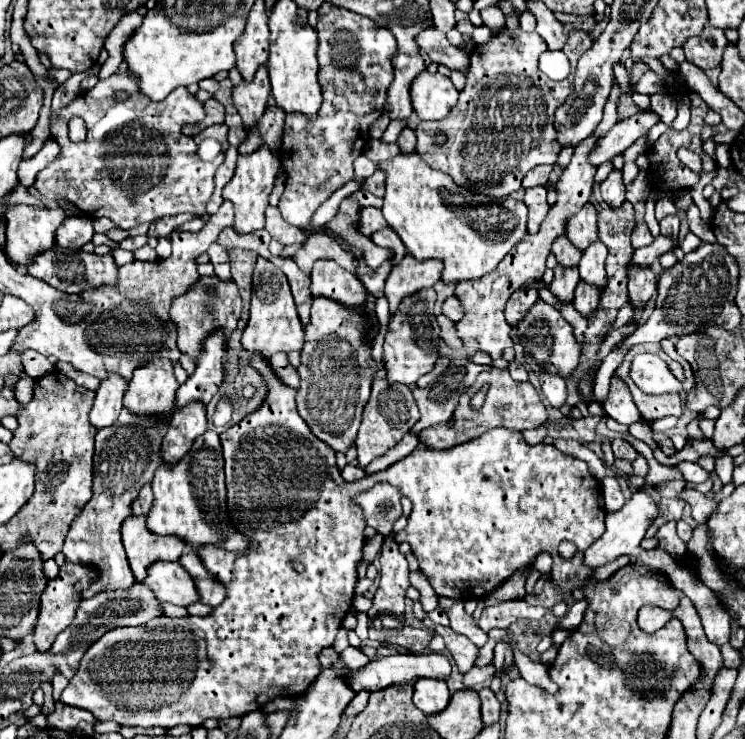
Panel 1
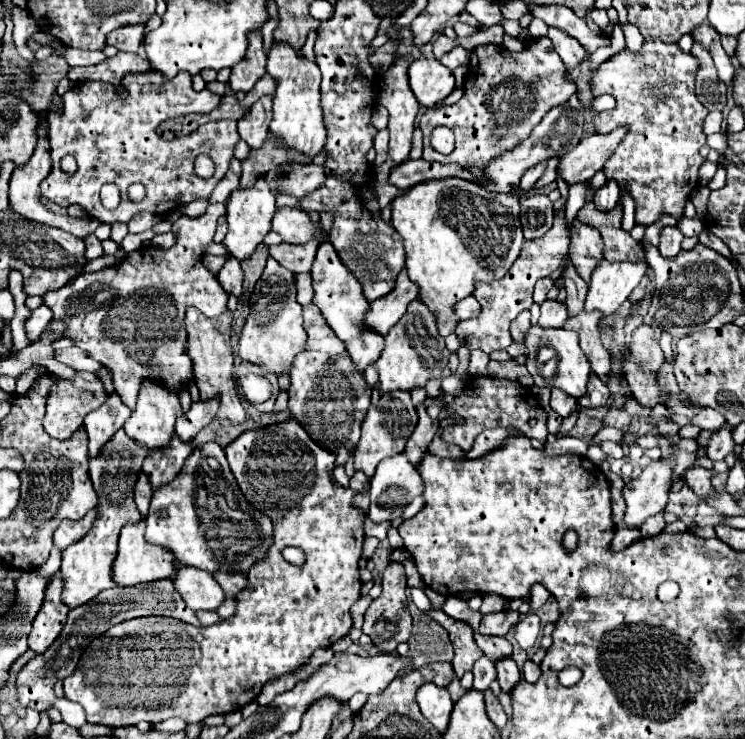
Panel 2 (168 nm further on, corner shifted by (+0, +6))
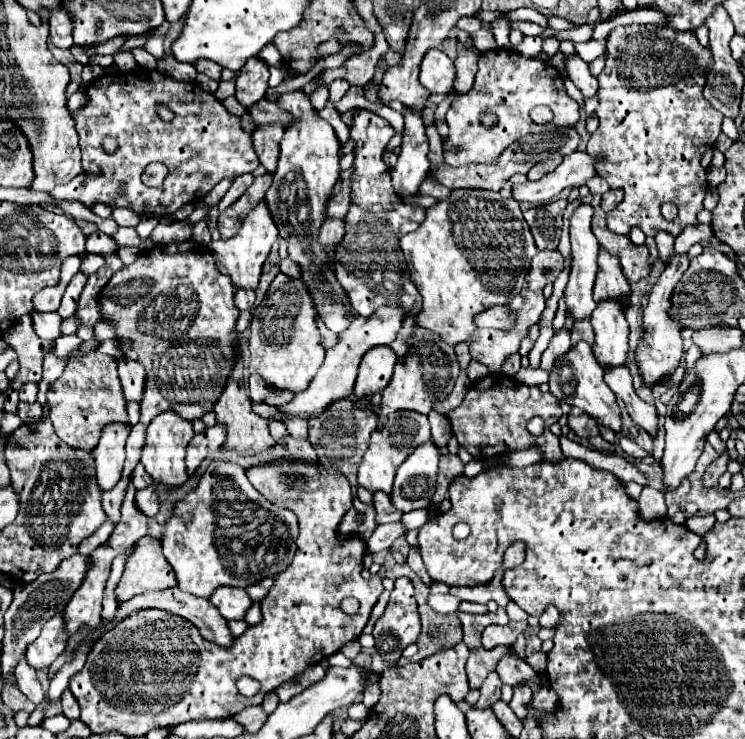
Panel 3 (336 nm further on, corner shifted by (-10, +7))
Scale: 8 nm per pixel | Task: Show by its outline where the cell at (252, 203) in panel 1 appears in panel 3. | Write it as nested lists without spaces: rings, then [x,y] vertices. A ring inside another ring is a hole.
[[[261,201],[257,207],[253,207],[249,211],[249,215],[243,219],[243,225],[239,229],[239,233],[223,243],[211,243],[211,253],[215,257],[215,263],[219,265],[219,271],[229,275],[235,287],[257,287],[259,283],[259,275],[261,275],[261,267],[271,251],[271,245],[279,239],[279,229],[273,221],[273,215],[267,207],[267,201]]]

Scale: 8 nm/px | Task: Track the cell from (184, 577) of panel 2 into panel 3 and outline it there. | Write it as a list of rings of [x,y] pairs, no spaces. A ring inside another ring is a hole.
[[[225,585],[221,589],[215,589],[209,601],[219,609],[225,619],[243,619],[245,611],[251,605],[251,599],[245,589],[231,589]]]

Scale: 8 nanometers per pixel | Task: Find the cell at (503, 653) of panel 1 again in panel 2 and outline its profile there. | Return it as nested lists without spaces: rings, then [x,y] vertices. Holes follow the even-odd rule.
[[[503,658],[495,664],[497,668],[497,682],[501,686],[503,692],[511,692],[513,686],[521,680],[521,672],[517,668],[517,664],[513,662],[513,658]]]

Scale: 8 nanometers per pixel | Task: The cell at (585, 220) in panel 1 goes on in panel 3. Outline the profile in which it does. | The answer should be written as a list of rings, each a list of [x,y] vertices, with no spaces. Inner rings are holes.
[[[599,247],[599,271],[593,287],[595,301],[603,301],[605,297],[629,297],[629,281],[623,275],[619,259],[611,255],[607,249]]]

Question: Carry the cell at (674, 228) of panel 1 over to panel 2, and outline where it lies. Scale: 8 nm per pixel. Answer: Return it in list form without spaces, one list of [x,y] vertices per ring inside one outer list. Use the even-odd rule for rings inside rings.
[[[667,226],[661,232],[661,242],[659,242],[657,250],[661,252],[663,258],[675,258],[681,252],[681,240],[683,240],[683,234],[675,226],[673,228]]]

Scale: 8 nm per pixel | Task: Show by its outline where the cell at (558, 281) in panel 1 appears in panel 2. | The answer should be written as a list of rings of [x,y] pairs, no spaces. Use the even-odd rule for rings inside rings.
[[[545,300],[541,304],[541,316],[539,316],[541,328],[563,328],[565,320],[567,320],[565,304],[559,304],[557,300]]]

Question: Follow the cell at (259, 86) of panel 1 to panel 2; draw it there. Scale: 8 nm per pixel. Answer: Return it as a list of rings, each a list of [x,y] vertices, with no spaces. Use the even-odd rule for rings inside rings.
[[[263,96],[259,102],[255,102],[249,110],[249,114],[239,120],[239,136],[243,142],[249,144],[249,148],[257,150],[263,146],[269,134],[269,122],[273,120],[271,112],[271,96]]]

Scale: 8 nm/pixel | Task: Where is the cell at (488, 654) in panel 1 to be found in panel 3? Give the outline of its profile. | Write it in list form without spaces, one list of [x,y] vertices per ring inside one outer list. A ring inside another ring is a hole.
[[[493,671],[487,675],[487,681],[481,685],[481,697],[477,701],[477,707],[491,707],[495,701],[501,699],[501,681],[499,675]]]

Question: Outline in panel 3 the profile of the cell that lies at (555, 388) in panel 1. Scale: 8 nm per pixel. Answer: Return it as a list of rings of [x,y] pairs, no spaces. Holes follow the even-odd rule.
[[[571,407],[571,411],[569,411],[569,427],[571,427],[579,437],[585,437],[585,439],[599,435],[597,419],[591,417],[589,413],[583,413],[579,407]]]

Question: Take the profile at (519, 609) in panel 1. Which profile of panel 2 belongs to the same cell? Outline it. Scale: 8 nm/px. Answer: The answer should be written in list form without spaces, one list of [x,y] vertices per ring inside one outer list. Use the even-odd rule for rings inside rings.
[[[501,610],[495,614],[485,614],[479,624],[479,632],[487,634],[487,636],[505,636],[517,622],[519,622],[517,612]]]

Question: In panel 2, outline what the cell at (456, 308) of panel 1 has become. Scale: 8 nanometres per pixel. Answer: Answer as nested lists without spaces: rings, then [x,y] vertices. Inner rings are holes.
[[[469,296],[469,298],[461,300],[461,302],[457,302],[455,310],[459,314],[459,320],[469,320],[469,318],[477,318],[477,314],[481,312],[481,306],[479,306],[477,298]]]

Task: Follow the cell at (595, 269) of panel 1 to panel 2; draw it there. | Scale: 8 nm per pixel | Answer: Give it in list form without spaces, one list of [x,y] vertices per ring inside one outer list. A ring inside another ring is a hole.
[[[601,260],[591,276],[585,310],[599,310],[601,322],[611,316],[641,282],[647,264]]]

